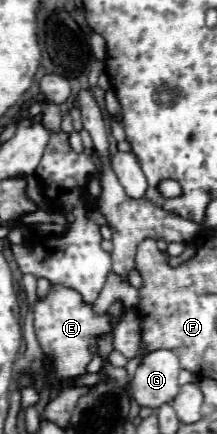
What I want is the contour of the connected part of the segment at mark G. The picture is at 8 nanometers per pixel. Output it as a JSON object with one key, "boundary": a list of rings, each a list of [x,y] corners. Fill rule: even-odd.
{"boundary":[[[158,349],[144,355],[132,379],[136,403],[140,407],[158,409],[160,405],[172,401],[180,391],[178,373],[180,363],[172,351]]]}

